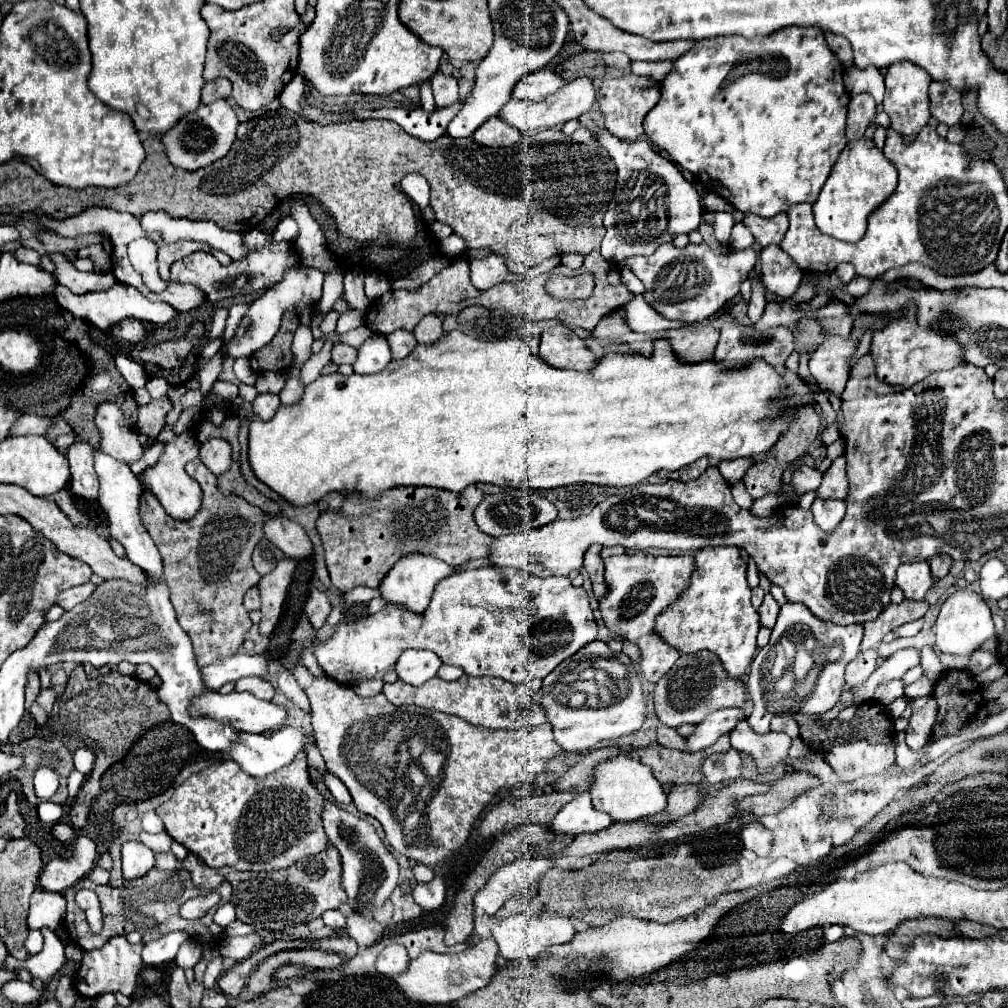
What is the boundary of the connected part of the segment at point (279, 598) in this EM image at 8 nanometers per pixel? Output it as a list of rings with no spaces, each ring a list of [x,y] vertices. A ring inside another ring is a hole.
[[[282,558],[278,562],[278,566],[260,578],[258,586],[260,586],[260,596],[262,596],[262,622],[258,624],[260,634],[262,636],[270,636],[273,634],[280,618],[283,615],[284,598],[288,592],[288,586],[292,582],[296,570],[296,562]]]

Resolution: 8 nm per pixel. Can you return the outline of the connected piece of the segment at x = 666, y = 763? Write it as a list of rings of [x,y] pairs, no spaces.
[[[728,734],[718,738],[708,750],[690,753],[670,750],[660,744],[639,748],[640,761],[648,765],[661,784],[690,784],[704,780],[701,772],[706,756],[730,750]]]

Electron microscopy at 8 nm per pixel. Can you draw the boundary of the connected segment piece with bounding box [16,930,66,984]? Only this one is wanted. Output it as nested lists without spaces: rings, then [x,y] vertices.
[[[44,930],[42,936],[44,936],[42,952],[28,956],[24,962],[16,960],[16,968],[24,968],[30,974],[34,974],[34,978],[38,978],[42,984],[48,984],[56,974],[60,974],[66,962],[66,954],[64,944],[52,930]]]

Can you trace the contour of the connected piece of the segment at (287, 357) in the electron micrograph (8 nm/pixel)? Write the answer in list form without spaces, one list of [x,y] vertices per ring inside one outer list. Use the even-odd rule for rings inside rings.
[[[294,318],[282,320],[280,332],[274,336],[274,340],[250,356],[250,366],[254,372],[288,370],[290,368],[290,364],[292,364],[290,326],[294,326],[294,324],[296,324]]]

